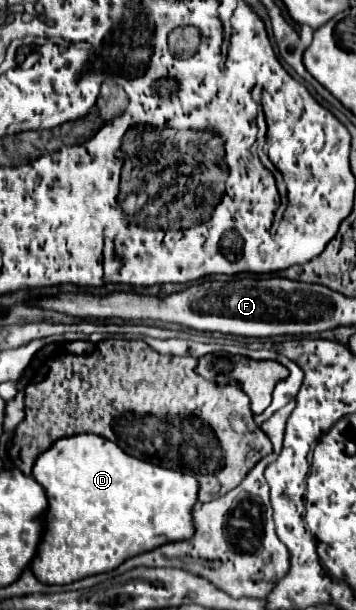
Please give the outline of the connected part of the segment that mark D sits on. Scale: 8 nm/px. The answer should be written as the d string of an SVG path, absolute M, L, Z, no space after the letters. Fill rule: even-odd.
M74 435L56 441L34 463L32 477L44 487L48 509L36 555L30 563L32 573L46 585L68 585L88 575L108 573L128 557L156 549L168 541L192 537L190 509L196 503L198 481L192 475L162 469L126 455L118 445L100 435Z

